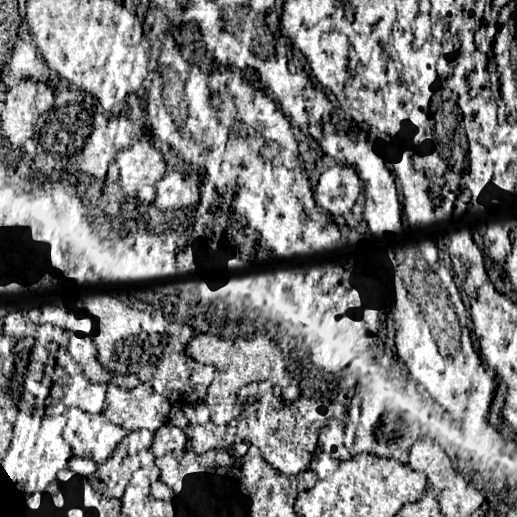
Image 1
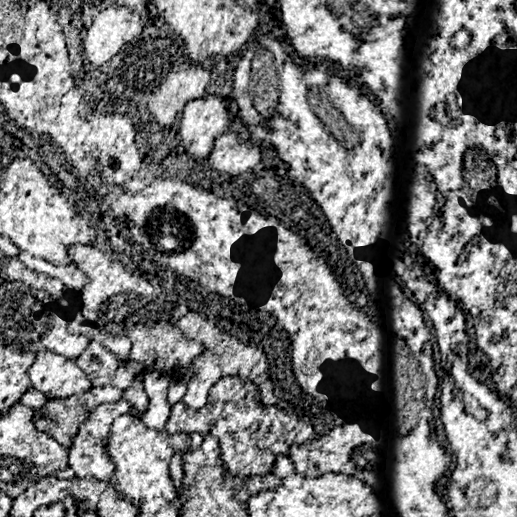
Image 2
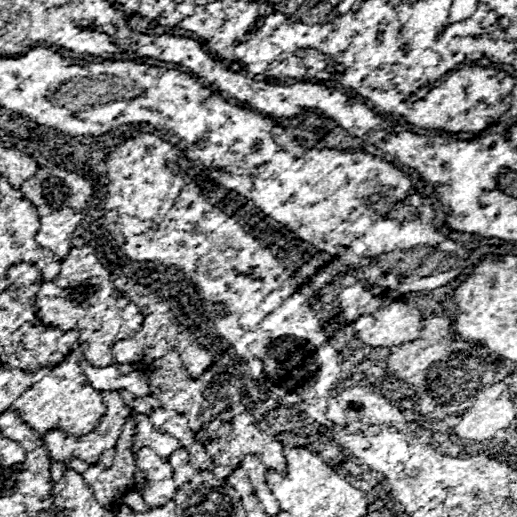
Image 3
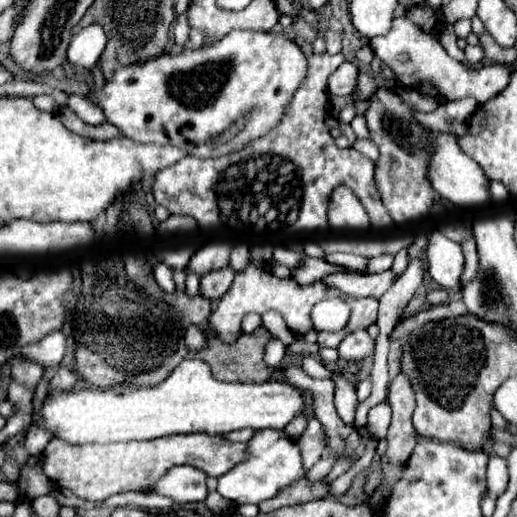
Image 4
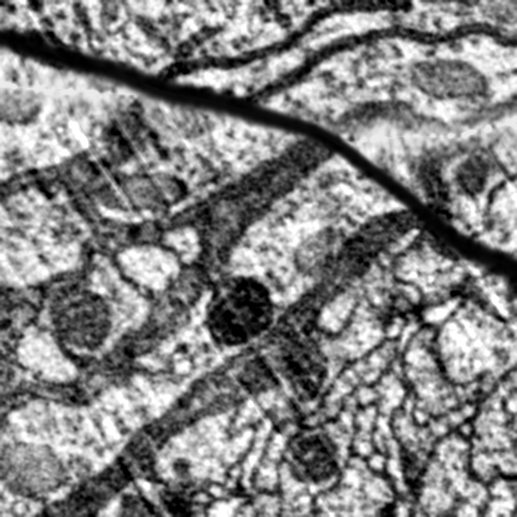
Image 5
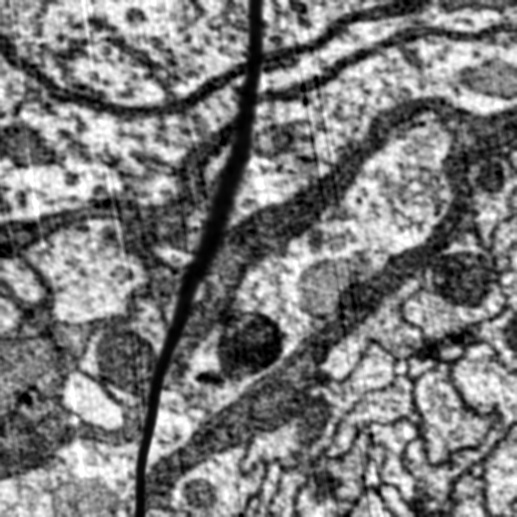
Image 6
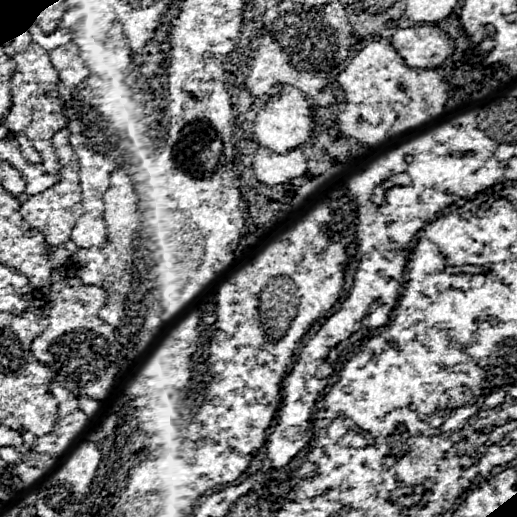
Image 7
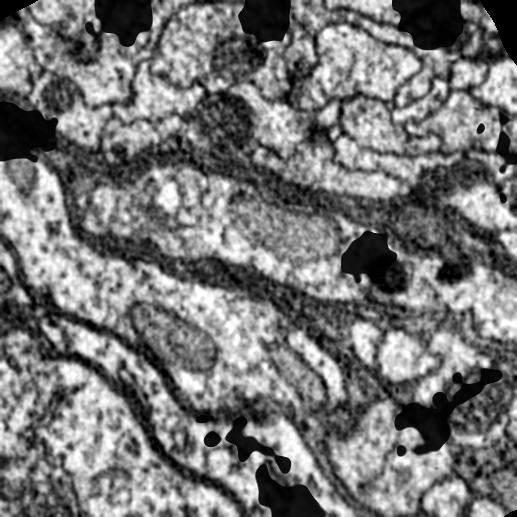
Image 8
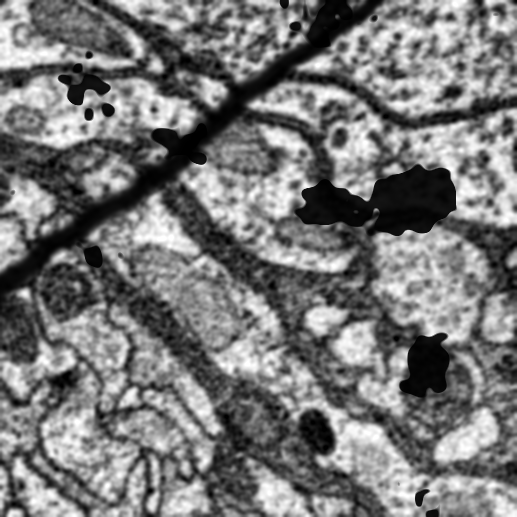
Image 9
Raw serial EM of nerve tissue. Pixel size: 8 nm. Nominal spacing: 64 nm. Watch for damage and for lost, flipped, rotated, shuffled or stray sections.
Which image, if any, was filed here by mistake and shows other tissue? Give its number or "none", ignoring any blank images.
4

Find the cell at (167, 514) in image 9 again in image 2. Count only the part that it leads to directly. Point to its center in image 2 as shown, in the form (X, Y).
(21, 318)

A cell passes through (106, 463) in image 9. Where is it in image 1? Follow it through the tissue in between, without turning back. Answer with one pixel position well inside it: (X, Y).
(138, 503)

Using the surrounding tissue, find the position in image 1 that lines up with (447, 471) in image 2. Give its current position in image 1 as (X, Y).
(507, 398)

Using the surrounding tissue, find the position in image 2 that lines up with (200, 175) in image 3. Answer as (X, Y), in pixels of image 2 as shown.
(370, 312)

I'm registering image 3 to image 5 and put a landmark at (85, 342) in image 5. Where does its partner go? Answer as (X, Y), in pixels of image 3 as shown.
(442, 405)

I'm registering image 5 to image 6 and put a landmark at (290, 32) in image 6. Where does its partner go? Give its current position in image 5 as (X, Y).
(266, 30)

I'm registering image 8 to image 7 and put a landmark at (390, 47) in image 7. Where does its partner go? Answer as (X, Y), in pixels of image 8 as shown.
(452, 486)

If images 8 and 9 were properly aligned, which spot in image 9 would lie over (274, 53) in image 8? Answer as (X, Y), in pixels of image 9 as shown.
(32, 368)

